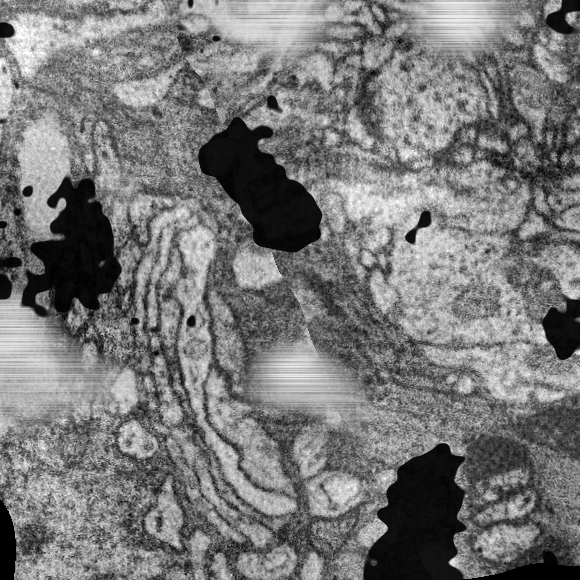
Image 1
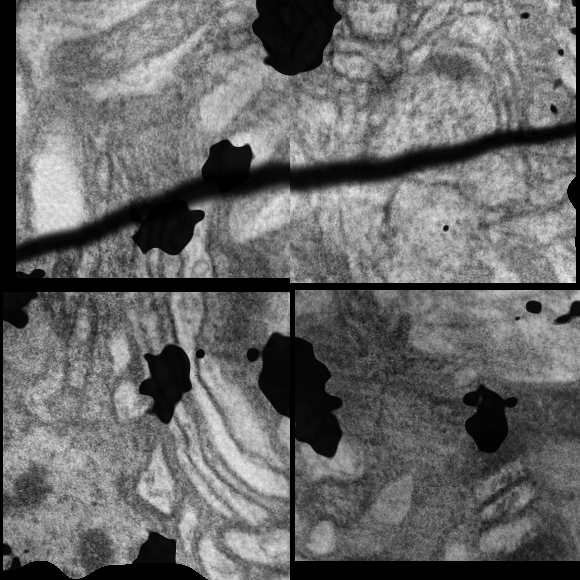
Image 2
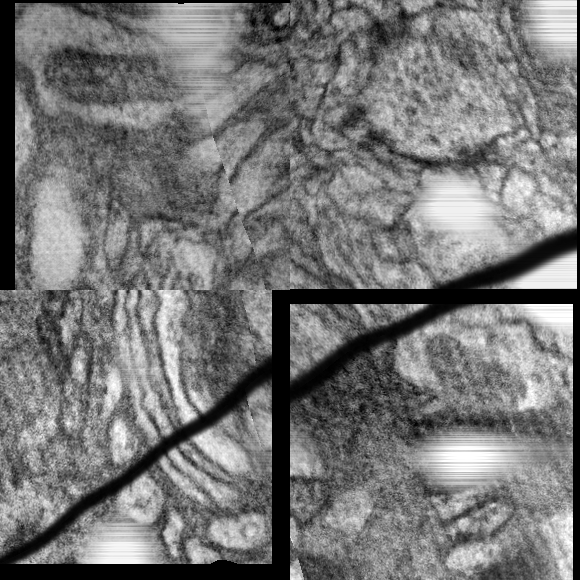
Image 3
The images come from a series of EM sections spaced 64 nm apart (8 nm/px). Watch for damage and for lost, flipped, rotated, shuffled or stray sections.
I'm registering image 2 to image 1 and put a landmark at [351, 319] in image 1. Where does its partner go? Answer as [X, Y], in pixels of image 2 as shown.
[347, 300]

